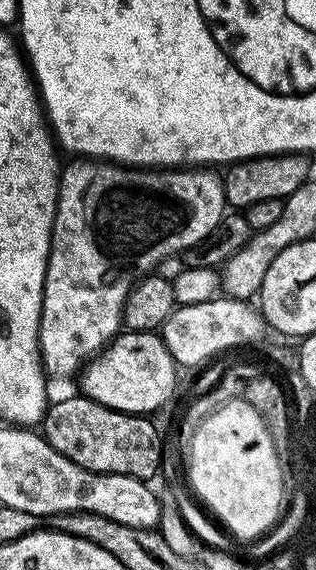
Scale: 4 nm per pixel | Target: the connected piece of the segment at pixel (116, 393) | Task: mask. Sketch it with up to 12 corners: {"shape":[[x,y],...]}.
{"shape":[[123,331],[80,373],[81,395],[154,414],[179,369],[158,332]]}

